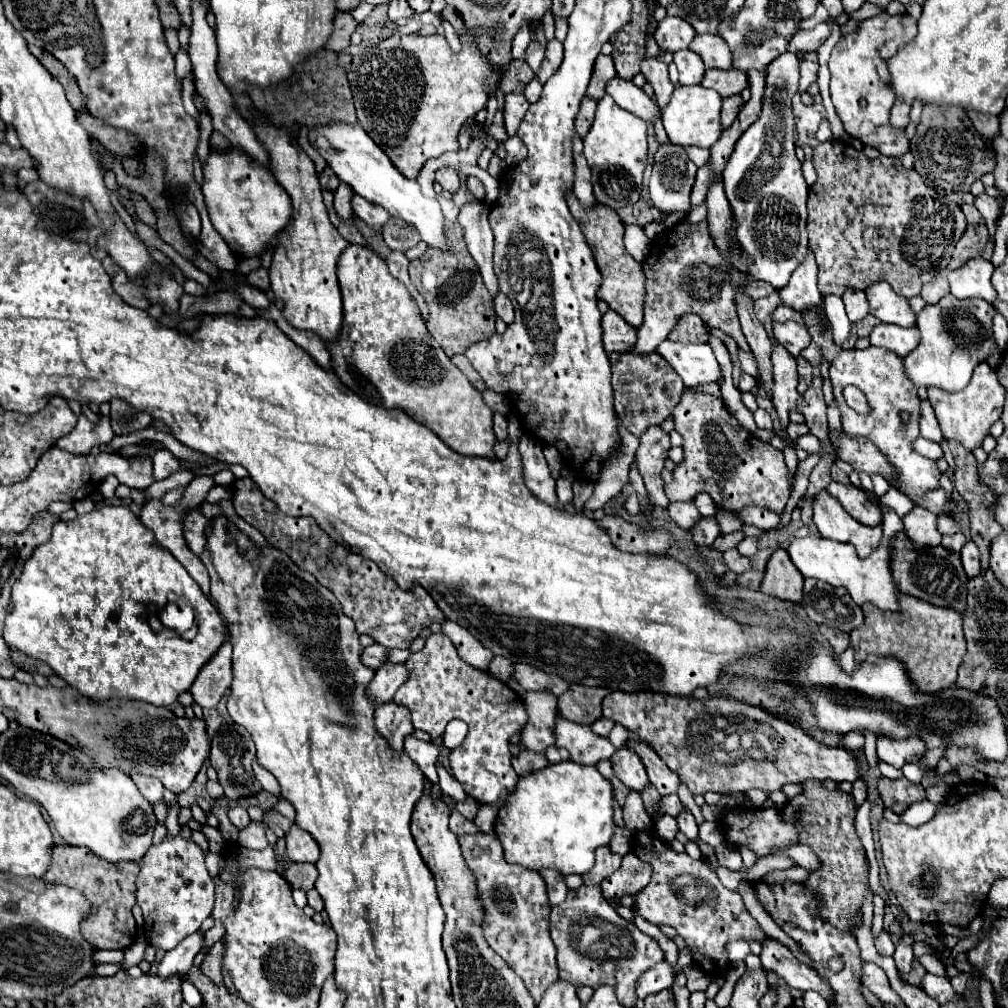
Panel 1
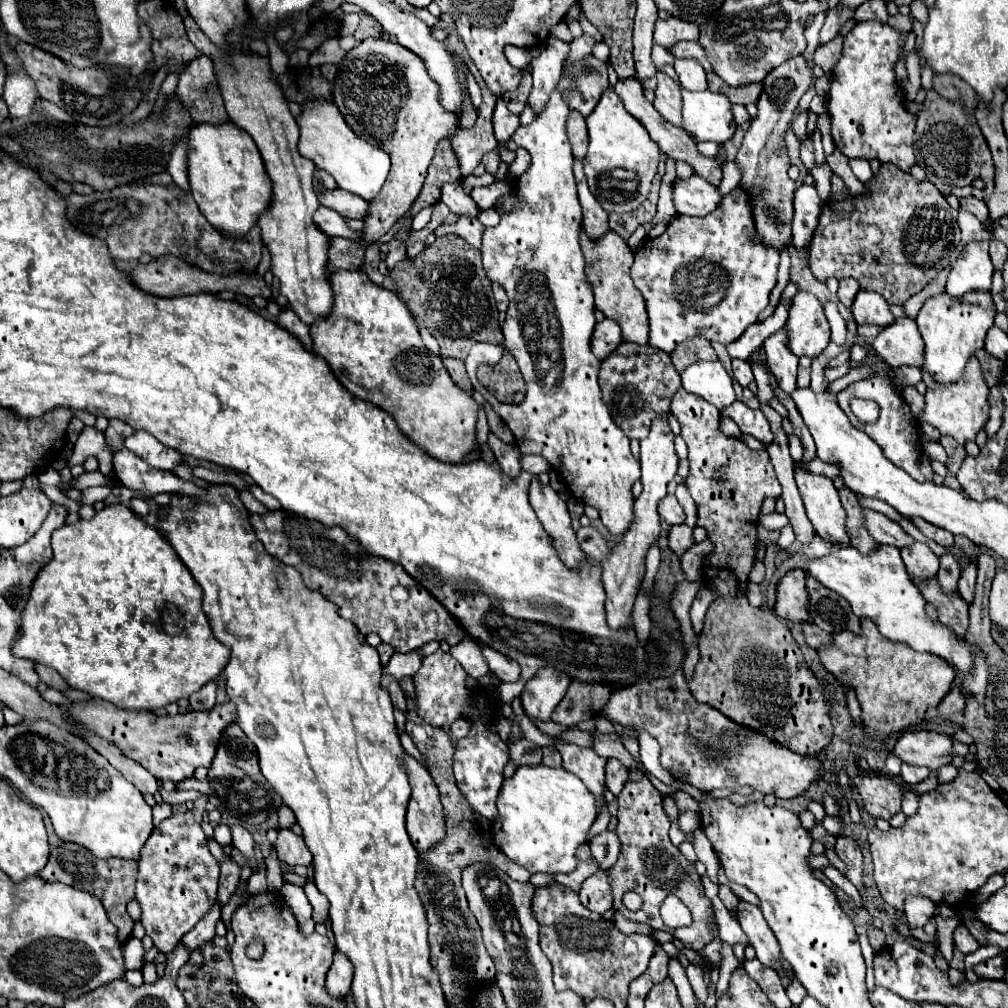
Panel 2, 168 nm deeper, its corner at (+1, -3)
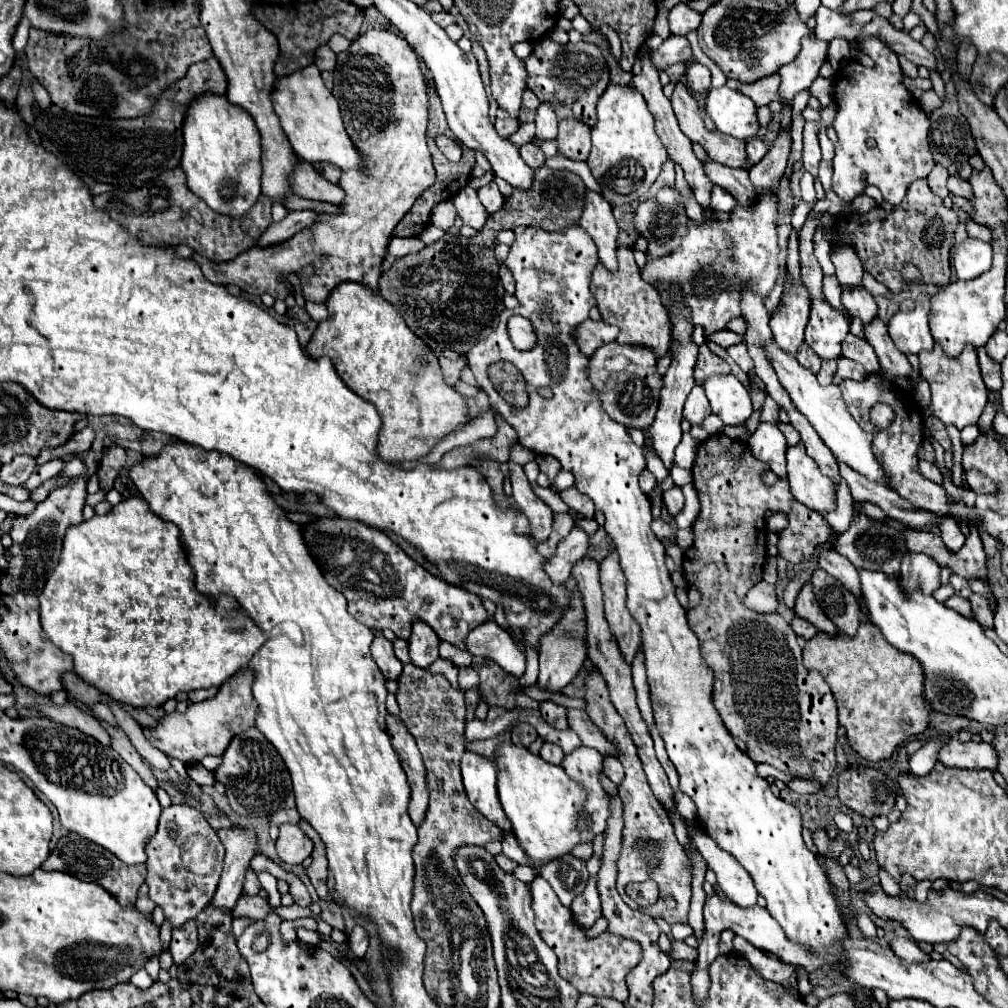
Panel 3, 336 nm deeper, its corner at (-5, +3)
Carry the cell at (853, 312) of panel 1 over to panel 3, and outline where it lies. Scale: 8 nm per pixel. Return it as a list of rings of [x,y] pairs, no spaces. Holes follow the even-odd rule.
[[[844,246],[836,248],[832,254],[832,262],[836,266],[836,278],[842,286],[848,286],[848,288],[862,286],[864,270],[854,250],[844,250]]]

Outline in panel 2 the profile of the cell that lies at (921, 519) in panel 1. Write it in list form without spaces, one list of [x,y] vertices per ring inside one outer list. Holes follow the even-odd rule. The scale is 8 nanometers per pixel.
[[[914,542],[908,548],[900,548],[900,554],[902,554],[902,560],[904,560],[906,572],[910,574],[912,580],[926,582],[926,580],[936,576],[940,560],[926,544]]]

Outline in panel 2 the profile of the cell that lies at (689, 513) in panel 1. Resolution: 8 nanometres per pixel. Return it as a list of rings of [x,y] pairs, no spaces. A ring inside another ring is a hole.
[[[666,494],[666,496],[660,500],[658,514],[660,514],[670,526],[682,524],[684,518],[686,518],[686,514],[684,514],[684,510],[682,510],[682,506],[678,504],[678,500],[676,500],[674,494]]]

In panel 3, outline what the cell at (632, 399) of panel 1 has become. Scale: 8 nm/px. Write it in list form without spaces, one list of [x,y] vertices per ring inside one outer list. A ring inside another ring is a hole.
[[[610,342],[594,352],[590,358],[590,380],[600,394],[604,410],[612,420],[644,430],[654,422],[654,414],[660,404],[660,390],[664,378],[658,374],[658,358],[646,346]]]

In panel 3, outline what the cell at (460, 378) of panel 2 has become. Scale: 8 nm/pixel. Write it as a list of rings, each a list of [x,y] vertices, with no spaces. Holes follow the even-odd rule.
[[[440,356],[440,366],[442,366],[442,374],[444,374],[444,380],[454,386],[458,380],[460,380],[460,372],[462,368],[468,364],[466,356],[460,356],[458,360],[448,360],[444,356]]]

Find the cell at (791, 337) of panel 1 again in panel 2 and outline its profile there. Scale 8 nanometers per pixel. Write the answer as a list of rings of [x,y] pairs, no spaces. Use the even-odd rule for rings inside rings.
[[[800,290],[792,298],[790,318],[786,324],[790,336],[790,350],[796,356],[816,358],[830,344],[830,326],[822,304],[812,292]]]

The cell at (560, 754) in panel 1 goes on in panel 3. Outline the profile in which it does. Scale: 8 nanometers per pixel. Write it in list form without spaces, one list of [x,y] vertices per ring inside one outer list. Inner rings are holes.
[[[544,742],[544,744],[542,744],[542,748],[540,748],[540,756],[542,756],[546,762],[560,764],[560,762],[562,762],[562,758],[564,758],[564,752],[562,752],[562,748],[560,748],[560,746]]]

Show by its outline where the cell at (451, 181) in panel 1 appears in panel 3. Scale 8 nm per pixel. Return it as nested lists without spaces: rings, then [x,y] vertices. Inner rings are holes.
[[[464,186],[462,190],[458,190],[458,194],[452,198],[460,218],[464,220],[464,224],[480,230],[488,218],[486,208],[482,206],[482,202],[476,196],[476,190],[470,186]]]

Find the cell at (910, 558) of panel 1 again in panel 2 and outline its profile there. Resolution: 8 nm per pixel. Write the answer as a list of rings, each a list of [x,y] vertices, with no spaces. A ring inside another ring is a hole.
[[[936,578],[928,580],[924,586],[920,586],[920,590],[924,598],[938,608],[938,620],[950,626],[954,634],[964,636],[968,630],[968,604],[964,604],[958,594],[940,592]]]

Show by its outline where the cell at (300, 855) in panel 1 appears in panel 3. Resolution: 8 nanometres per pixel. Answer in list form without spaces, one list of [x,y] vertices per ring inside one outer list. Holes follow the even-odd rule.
[[[282,824],[280,836],[276,840],[276,850],[282,862],[286,864],[302,864],[312,854],[312,840],[296,826],[296,824]]]

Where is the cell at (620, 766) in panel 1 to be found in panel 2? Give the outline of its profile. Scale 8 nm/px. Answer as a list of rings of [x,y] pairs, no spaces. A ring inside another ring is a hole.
[[[610,758],[608,764],[606,764],[606,788],[614,796],[618,796],[620,790],[622,790],[622,786],[624,786],[624,780],[626,778],[628,778],[628,770],[618,760]]]

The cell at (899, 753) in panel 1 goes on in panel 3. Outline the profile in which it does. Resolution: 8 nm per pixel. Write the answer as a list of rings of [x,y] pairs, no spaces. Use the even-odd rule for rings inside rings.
[[[950,738],[938,750],[938,760],[944,766],[954,768],[974,768],[974,770],[996,770],[998,756],[994,748],[986,742],[960,742]]]

